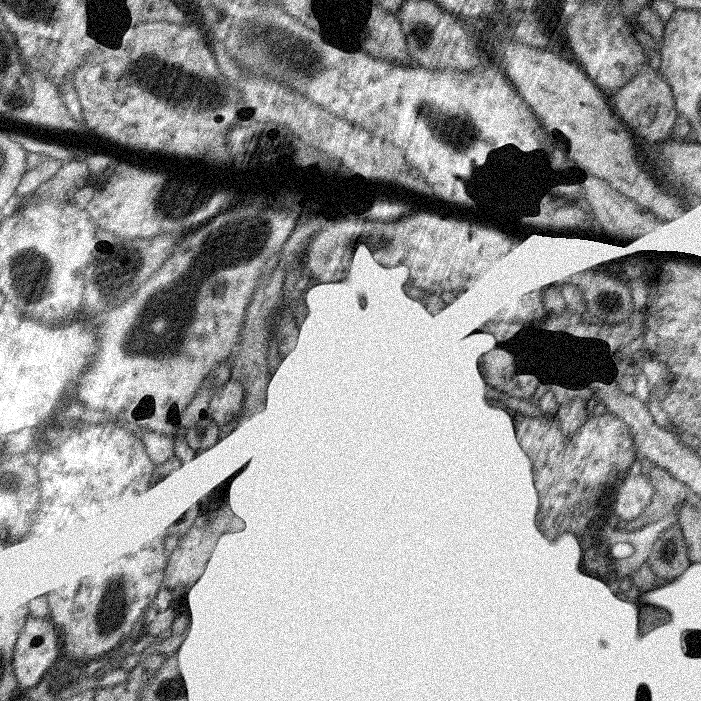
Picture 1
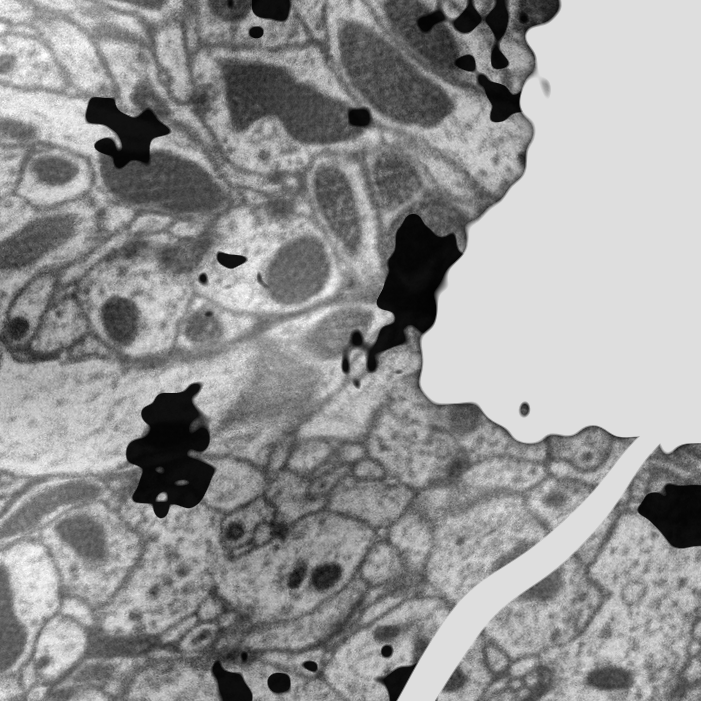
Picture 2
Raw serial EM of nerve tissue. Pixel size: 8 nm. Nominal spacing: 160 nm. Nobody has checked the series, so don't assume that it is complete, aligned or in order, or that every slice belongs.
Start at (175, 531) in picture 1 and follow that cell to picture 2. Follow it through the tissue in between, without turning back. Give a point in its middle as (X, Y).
(239, 528)

